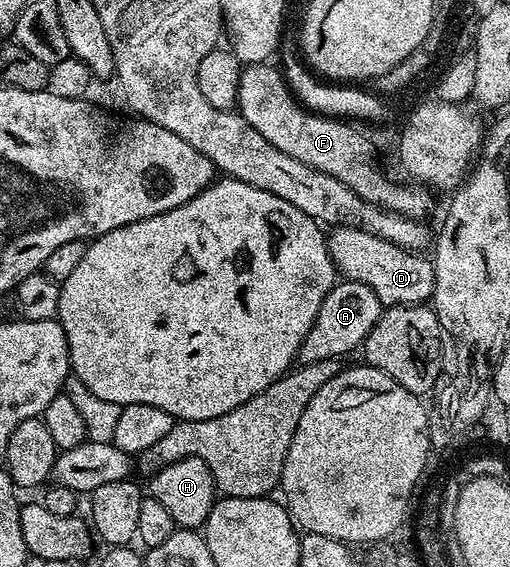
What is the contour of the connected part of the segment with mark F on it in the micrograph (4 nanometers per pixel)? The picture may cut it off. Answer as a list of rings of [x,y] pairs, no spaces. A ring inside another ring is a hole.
[[[248,64],[241,69],[236,105],[239,114],[255,130],[262,132],[262,136],[266,136],[266,140],[270,140],[278,152],[286,152],[286,156],[294,156],[294,160],[302,160],[302,164],[342,180],[342,184],[349,186],[362,200],[373,202],[393,214],[413,218],[416,222],[427,219],[427,214],[432,210],[433,191],[420,184],[399,186],[396,182],[384,182],[384,174],[376,163],[371,140],[359,134],[355,125],[339,117],[327,117],[305,109],[275,65]]]

